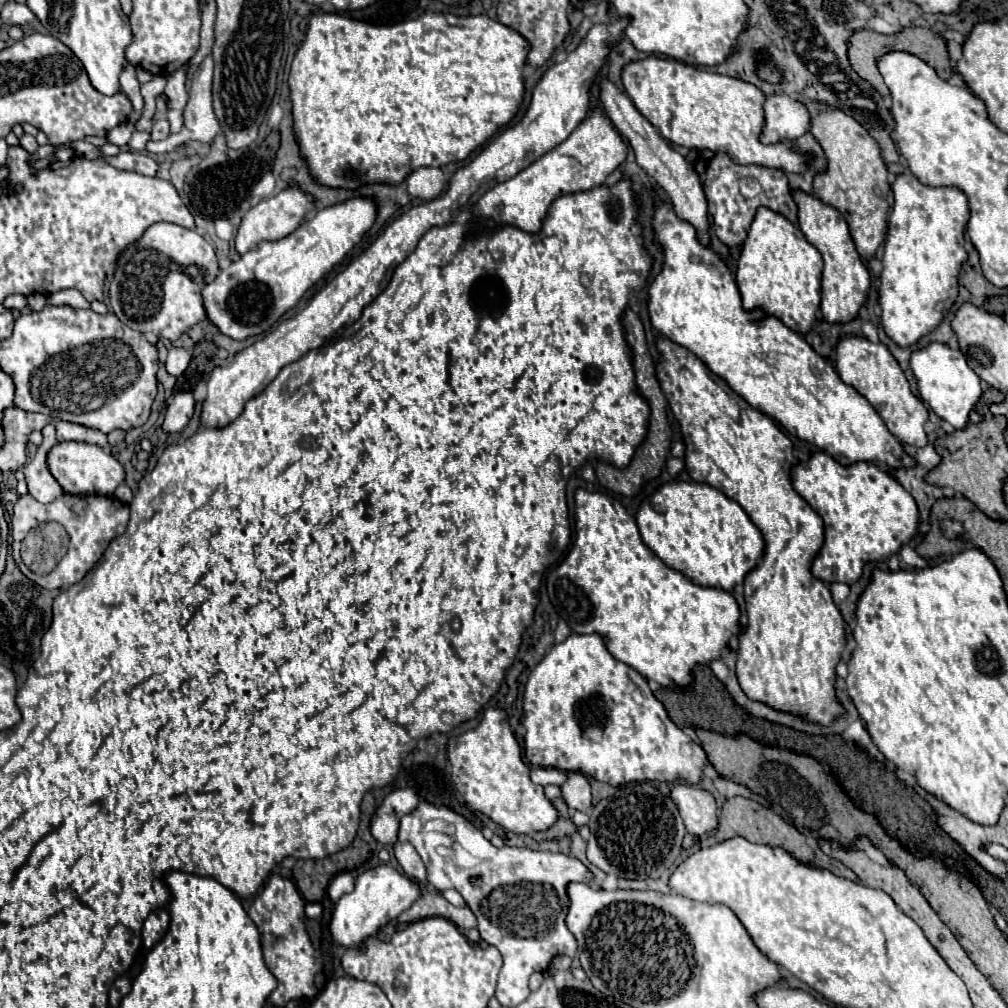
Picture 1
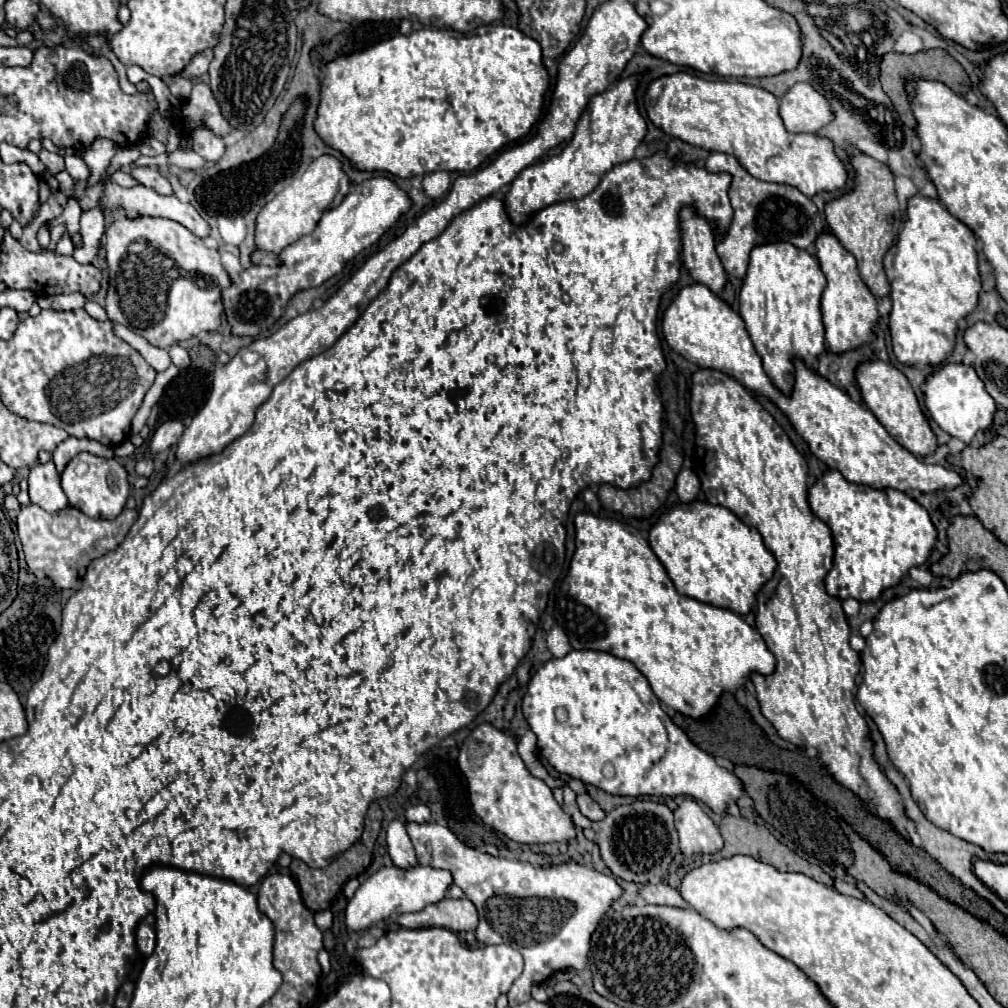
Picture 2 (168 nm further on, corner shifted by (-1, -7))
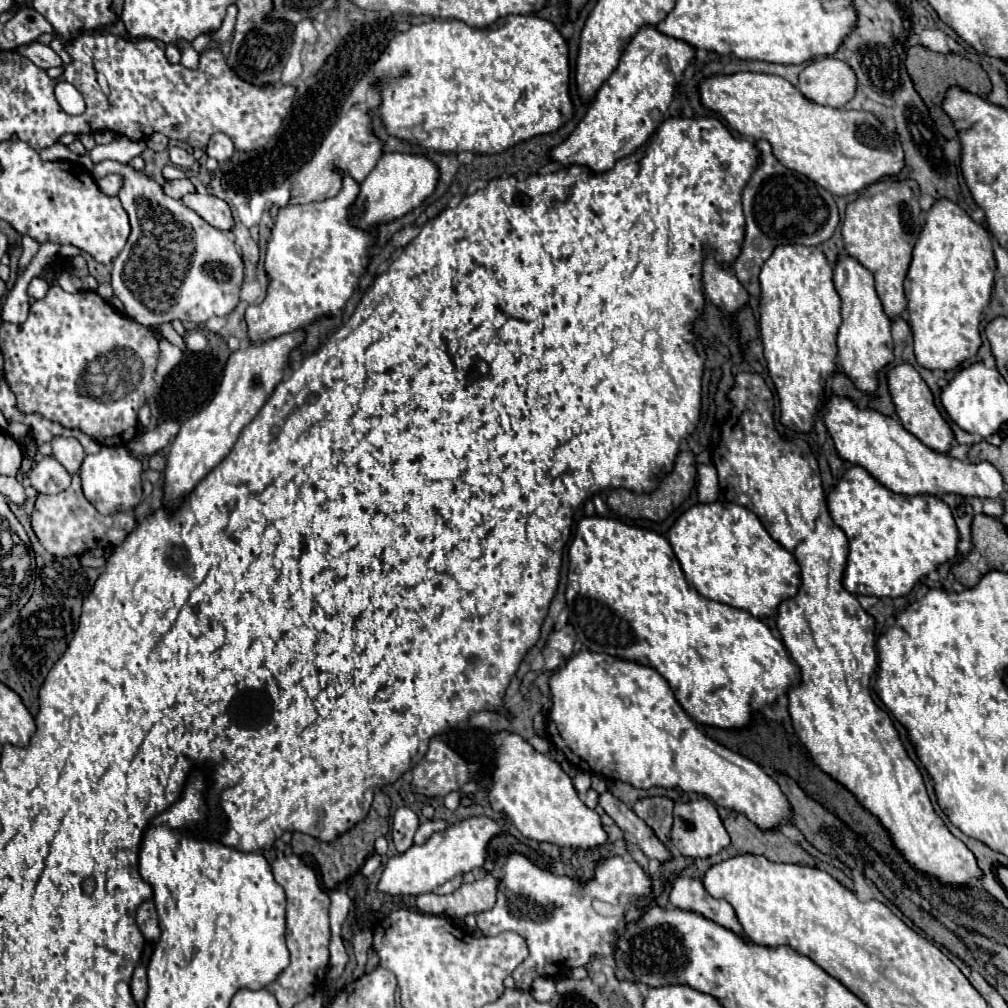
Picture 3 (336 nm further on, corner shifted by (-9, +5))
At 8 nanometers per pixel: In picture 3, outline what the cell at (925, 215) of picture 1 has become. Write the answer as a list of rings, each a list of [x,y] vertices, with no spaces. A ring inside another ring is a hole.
[[[950,199],[934,201],[932,209],[926,213],[926,225],[914,247],[912,265],[904,281],[908,315],[910,315],[908,321],[914,335],[914,353],[922,367],[954,371],[968,359],[976,357],[978,349],[982,347],[980,319],[982,319],[984,307],[990,303],[994,273],[996,273],[996,261],[994,261],[992,241],[988,237],[988,231],[976,221],[972,221],[958,203]]]

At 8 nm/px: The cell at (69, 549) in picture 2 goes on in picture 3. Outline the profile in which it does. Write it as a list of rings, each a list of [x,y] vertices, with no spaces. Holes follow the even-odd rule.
[[[72,475],[72,485],[66,491],[58,495],[38,495],[32,513],[34,533],[38,535],[44,549],[56,557],[74,557],[84,549],[94,549],[96,543],[102,547],[116,547],[124,543],[124,539],[134,531],[134,527],[136,519],[132,513],[98,513],[96,507],[84,497],[78,475]]]

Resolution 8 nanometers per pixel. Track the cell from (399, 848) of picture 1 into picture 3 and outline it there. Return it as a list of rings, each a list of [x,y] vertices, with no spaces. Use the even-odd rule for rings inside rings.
[[[398,807],[392,817],[392,841],[398,853],[404,853],[412,847],[412,837],[418,827],[418,817],[408,807]]]

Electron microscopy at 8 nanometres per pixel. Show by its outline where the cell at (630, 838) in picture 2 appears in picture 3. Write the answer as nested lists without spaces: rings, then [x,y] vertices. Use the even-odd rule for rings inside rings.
[[[648,797],[634,803],[634,813],[644,819],[664,843],[668,843],[668,835],[672,829],[672,809],[674,801],[668,797]]]

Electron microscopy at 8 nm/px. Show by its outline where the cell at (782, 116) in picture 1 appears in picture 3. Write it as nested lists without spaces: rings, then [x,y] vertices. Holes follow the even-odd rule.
[[[834,57],[814,59],[802,73],[798,89],[812,101],[830,107],[844,107],[856,93],[854,69]]]

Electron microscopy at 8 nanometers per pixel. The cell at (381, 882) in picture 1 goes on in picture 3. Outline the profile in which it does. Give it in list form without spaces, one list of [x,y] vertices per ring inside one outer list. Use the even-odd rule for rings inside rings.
[[[468,817],[456,825],[446,827],[442,833],[432,835],[424,845],[412,845],[406,853],[388,859],[378,889],[388,895],[422,895],[422,893],[452,893],[460,887],[464,873],[480,869],[486,861],[488,843],[500,835],[504,819]]]

